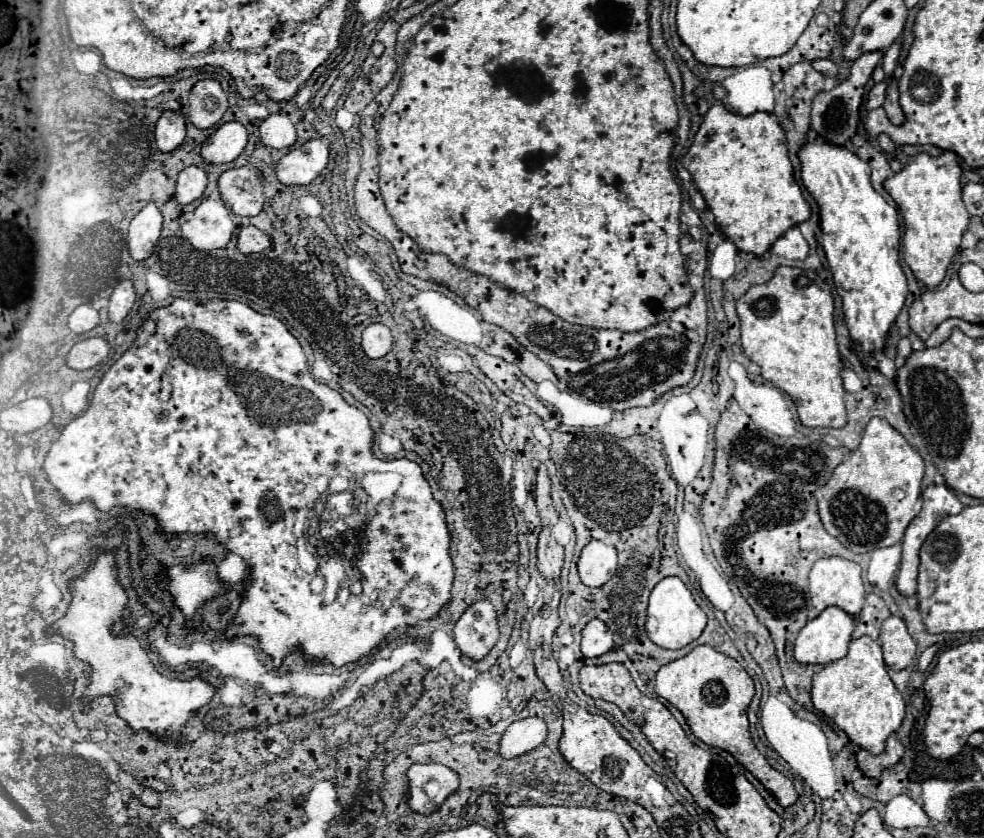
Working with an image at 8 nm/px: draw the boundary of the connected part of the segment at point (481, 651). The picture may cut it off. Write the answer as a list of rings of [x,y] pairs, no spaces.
[[[481,599],[467,607],[453,627],[455,643],[463,655],[471,659],[483,659],[499,639],[497,613],[491,601]]]

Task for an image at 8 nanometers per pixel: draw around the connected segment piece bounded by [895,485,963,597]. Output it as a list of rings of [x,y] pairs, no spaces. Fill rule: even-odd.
[[[931,485],[923,491],[923,507],[921,513],[911,521],[911,525],[905,531],[903,537],[903,557],[901,557],[901,567],[899,567],[899,575],[897,575],[897,589],[903,595],[913,595],[917,589],[917,571],[919,571],[919,549],[923,545],[923,541],[927,539],[927,535],[937,527],[937,523],[941,523],[941,519],[949,517],[949,515],[957,515],[963,509],[963,503],[957,499],[957,495],[945,487],[945,485]]]

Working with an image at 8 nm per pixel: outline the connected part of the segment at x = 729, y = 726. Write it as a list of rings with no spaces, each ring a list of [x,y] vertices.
[[[699,645],[685,657],[663,665],[657,671],[655,693],[675,705],[687,719],[693,735],[711,747],[731,753],[747,771],[751,771],[761,785],[777,799],[779,805],[789,807],[797,801],[797,791],[785,775],[775,771],[767,759],[757,751],[749,733],[747,707],[755,695],[755,685],[749,673],[731,657],[715,651],[709,645]]]

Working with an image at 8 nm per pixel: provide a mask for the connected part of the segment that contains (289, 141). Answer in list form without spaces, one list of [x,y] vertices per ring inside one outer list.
[[[279,113],[269,115],[259,125],[259,133],[261,133],[259,139],[265,147],[289,149],[295,143],[295,125],[289,121],[289,117],[279,115]]]

